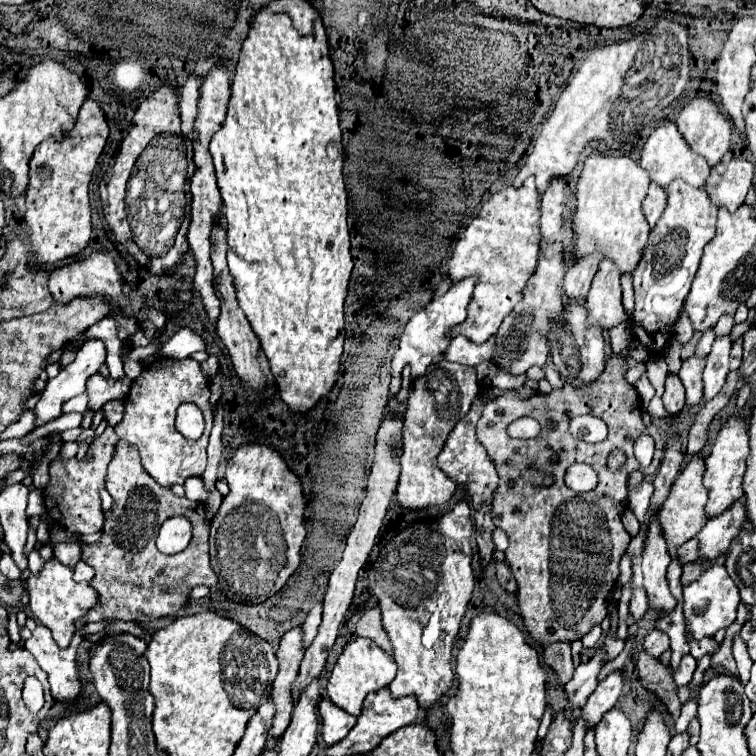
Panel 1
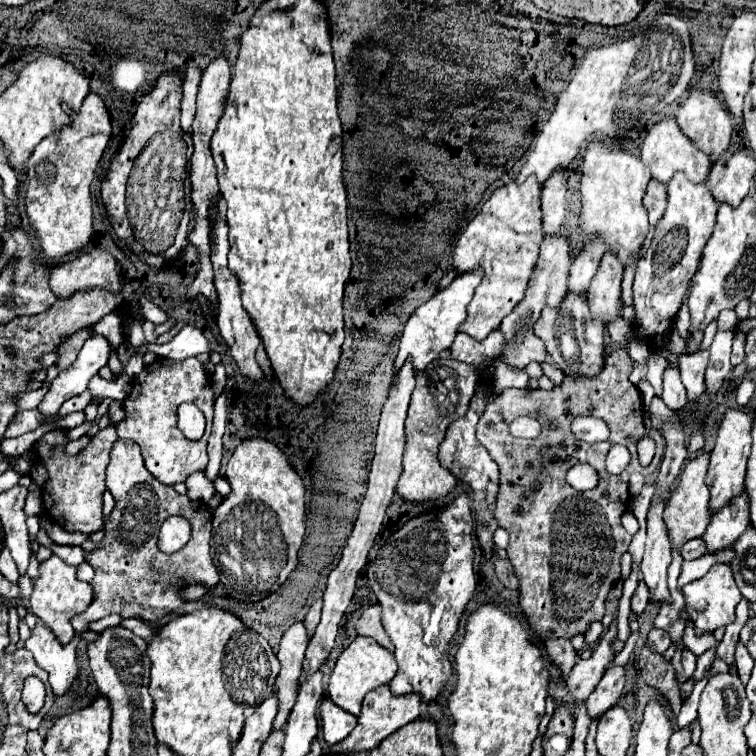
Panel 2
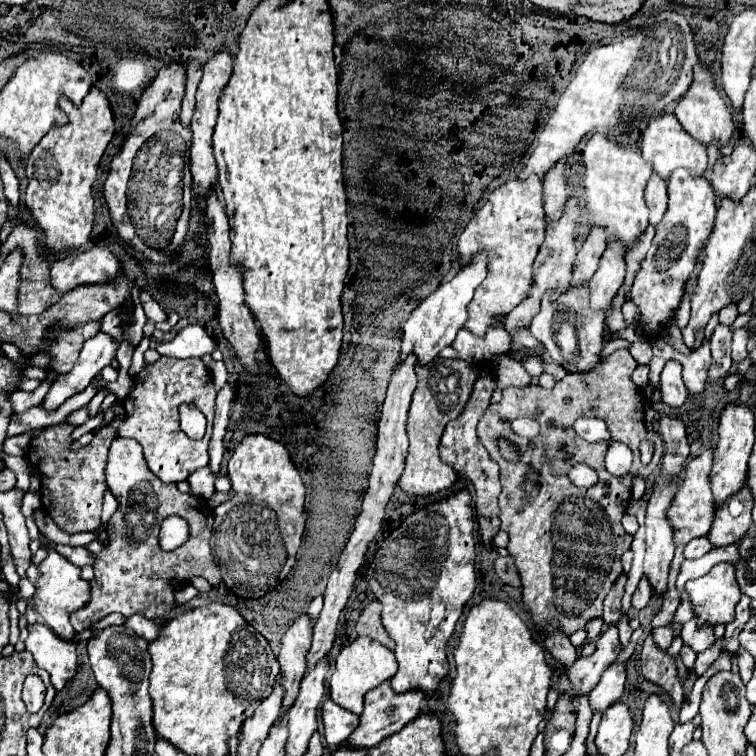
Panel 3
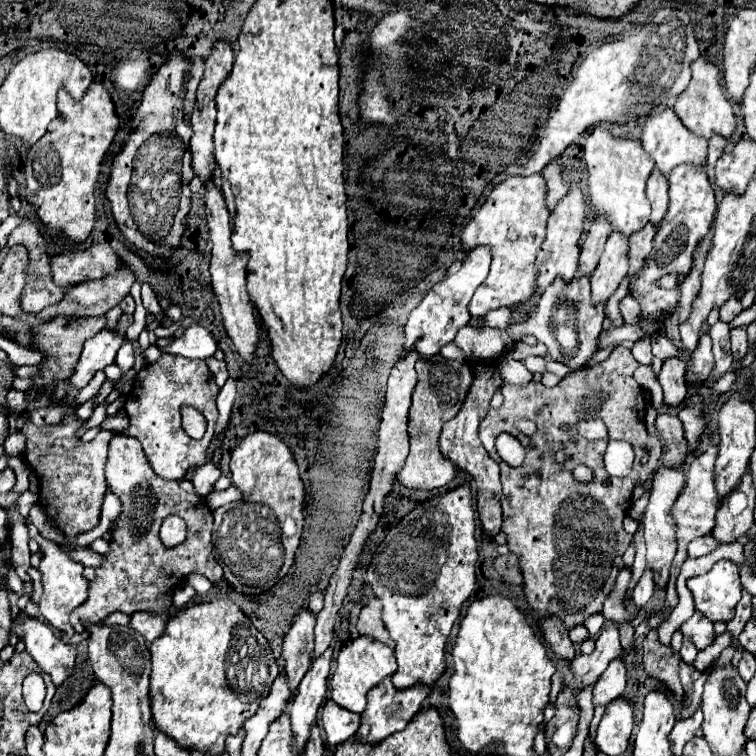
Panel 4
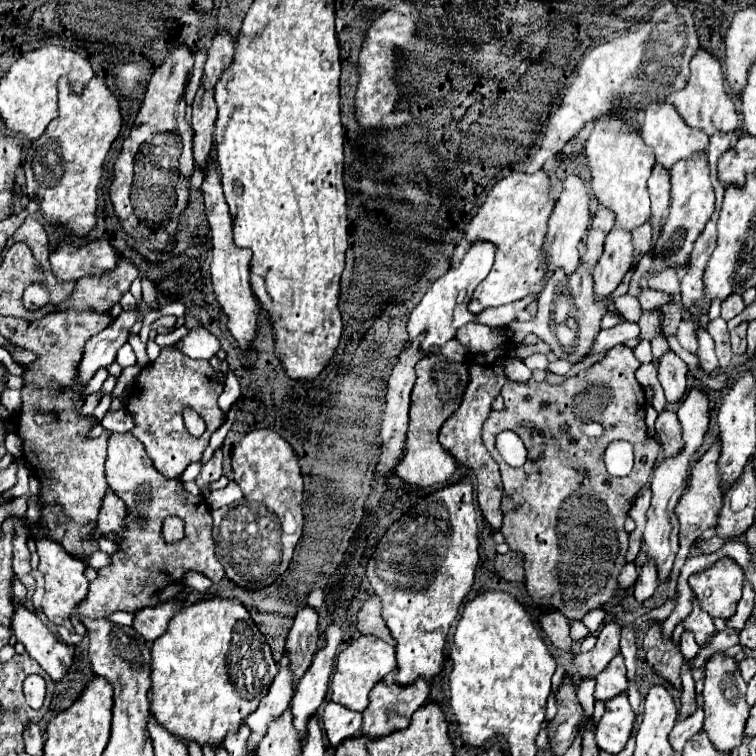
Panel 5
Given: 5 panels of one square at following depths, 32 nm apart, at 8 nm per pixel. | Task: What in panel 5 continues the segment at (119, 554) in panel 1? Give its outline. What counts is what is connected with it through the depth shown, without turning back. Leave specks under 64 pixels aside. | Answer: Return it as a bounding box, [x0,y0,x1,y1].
[70,432,224,624]

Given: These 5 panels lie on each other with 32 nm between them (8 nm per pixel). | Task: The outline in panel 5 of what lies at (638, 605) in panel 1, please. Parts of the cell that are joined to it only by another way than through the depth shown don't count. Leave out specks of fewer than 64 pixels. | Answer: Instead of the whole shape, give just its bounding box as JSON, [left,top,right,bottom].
[634,560,658,602]

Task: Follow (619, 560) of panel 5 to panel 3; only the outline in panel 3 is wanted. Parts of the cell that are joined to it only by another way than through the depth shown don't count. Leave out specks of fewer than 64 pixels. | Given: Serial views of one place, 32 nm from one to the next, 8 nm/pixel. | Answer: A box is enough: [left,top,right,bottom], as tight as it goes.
[478,348,664,636]

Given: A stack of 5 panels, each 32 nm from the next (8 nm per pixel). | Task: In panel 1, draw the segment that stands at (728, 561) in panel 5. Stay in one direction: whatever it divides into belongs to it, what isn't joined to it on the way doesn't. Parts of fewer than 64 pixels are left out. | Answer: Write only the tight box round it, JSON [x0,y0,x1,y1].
[684,562,740,638]

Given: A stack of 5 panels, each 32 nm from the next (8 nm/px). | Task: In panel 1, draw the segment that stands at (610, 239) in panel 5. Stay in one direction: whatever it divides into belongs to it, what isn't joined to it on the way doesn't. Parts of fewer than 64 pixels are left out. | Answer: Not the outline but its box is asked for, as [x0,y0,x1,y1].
[586,260,624,330]

